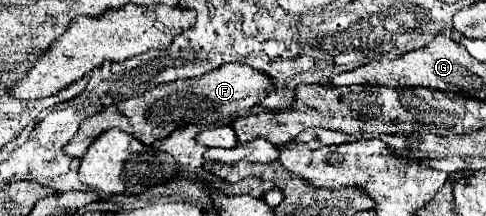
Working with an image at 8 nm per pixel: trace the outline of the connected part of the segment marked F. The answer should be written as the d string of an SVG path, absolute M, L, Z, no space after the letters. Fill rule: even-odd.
M226 63L220 65L214 71L204 73L202 77L194 79L180 79L172 83L164 83L154 87L152 91L128 99L120 103L120 109L116 105L110 105L108 109L102 109L94 117L88 117L78 133L74 135L72 143L66 145L66 153L70 157L82 157L92 141L96 141L104 131L112 127L120 127L122 131L134 135L146 145L152 145L158 139L168 137L174 129L180 129L184 125L206 125L206 123L218 123L220 119L232 117L236 113L242 113L256 107L268 93L274 91L274 83L270 75L246 65L246 63Z

